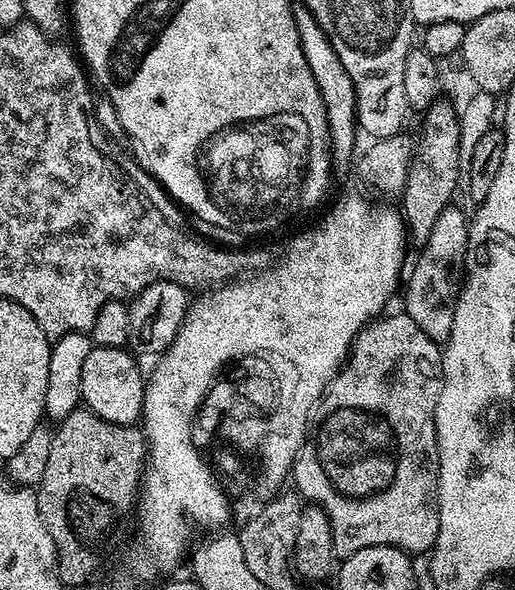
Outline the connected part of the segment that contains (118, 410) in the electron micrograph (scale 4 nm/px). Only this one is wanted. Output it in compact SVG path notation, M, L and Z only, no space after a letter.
M92 346L89 357L81 369L82 402L86 410L122 427L138 424L143 413L145 386L145 371L139 368L138 362L140 363L140 360L123 347Z

